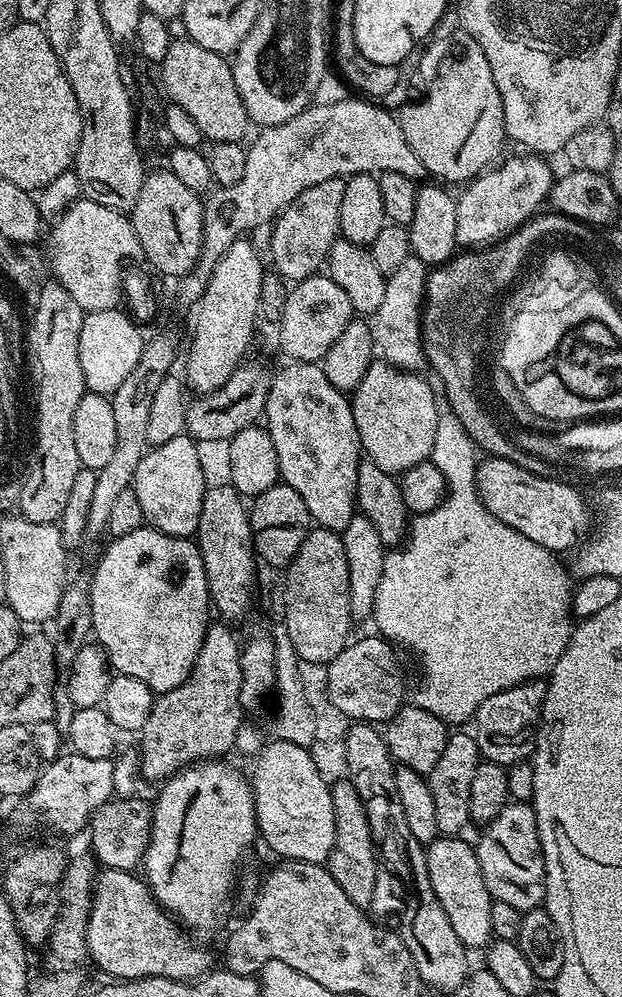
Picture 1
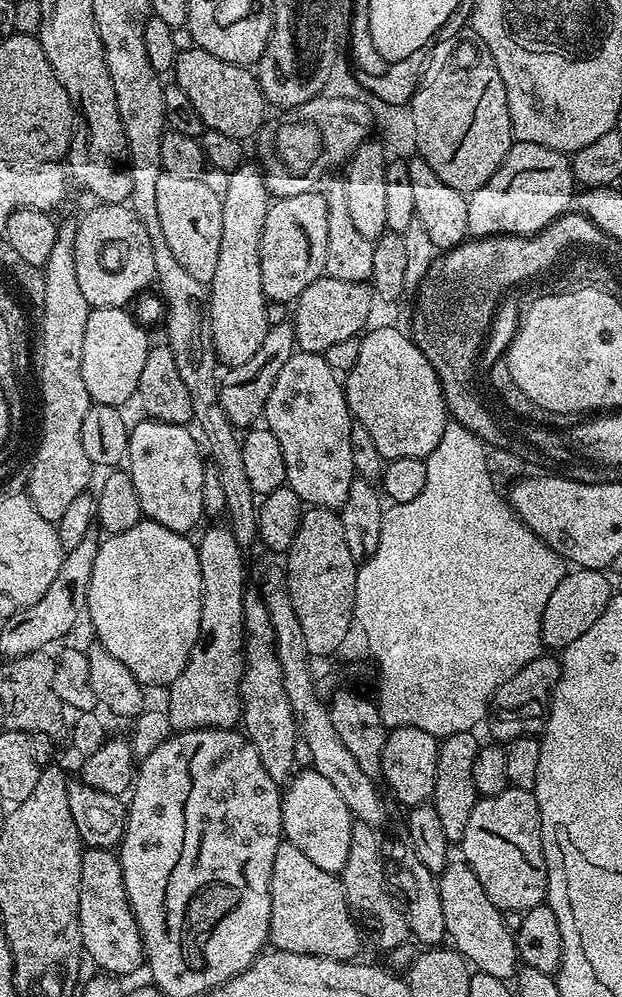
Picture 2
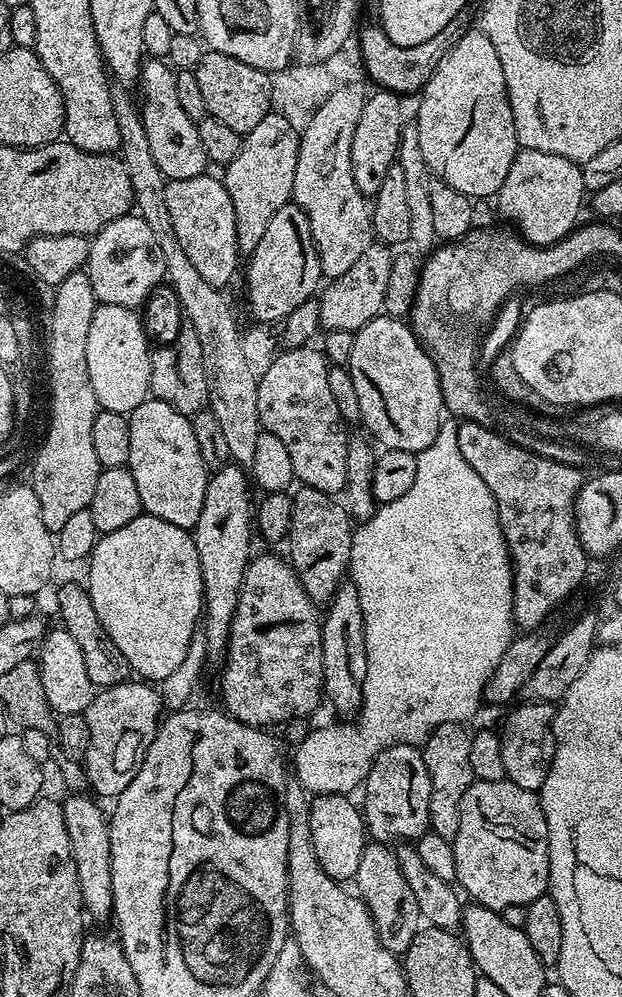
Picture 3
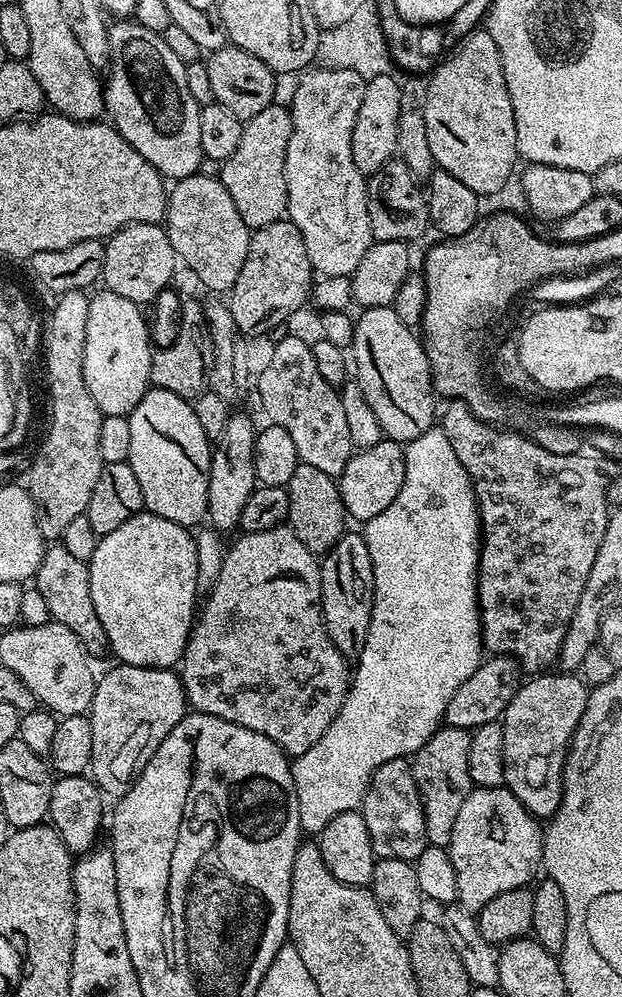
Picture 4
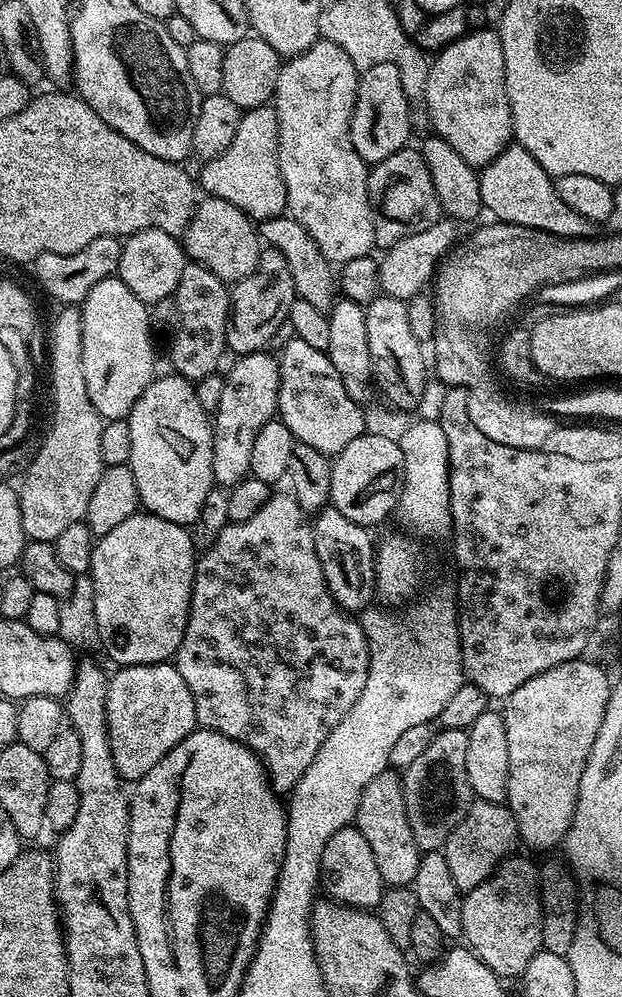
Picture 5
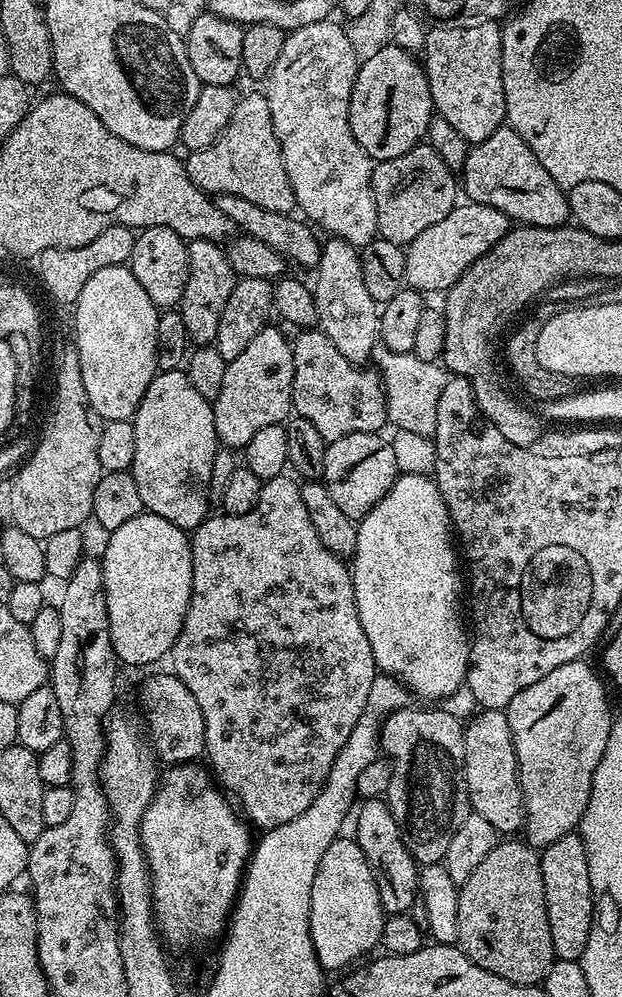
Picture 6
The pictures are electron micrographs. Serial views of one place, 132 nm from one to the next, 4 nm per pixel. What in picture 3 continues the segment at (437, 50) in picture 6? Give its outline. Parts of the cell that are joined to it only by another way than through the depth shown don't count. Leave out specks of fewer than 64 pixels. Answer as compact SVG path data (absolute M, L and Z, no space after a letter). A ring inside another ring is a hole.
M479 30L465 31L455 37L453 46L438 62L432 77L419 93L420 105L416 108L414 123L418 130L418 146L422 146L422 158L429 173L437 180L445 180L454 190L469 198L495 197L518 151L514 114L506 90L506 78L502 74L502 62L498 62L498 50L486 34Z

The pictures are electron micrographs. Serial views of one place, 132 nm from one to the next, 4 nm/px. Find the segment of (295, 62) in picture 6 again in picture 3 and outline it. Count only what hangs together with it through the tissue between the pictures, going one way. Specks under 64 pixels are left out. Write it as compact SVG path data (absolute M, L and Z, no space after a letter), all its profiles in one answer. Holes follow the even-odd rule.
M360 82L342 86L334 90L334 94L330 94L330 98L322 102L322 106L318 106L316 113L308 119L308 123L302 129L298 162L294 170L292 200L302 209L310 222L310 234L314 238L316 253L320 256L320 271L329 281L337 280L342 274L346 274L346 270L350 270L350 266L354 266L354 262L358 262L358 258L362 258L362 254L366 254L366 250L374 243L370 204L354 183L350 162L354 126L358 126L358 118L362 118L362 106L366 99L364 86Z

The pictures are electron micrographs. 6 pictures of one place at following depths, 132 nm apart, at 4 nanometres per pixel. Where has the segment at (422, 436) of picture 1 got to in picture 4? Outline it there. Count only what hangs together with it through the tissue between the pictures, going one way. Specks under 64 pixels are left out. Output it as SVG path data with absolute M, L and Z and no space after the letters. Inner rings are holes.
M390 306L366 308L359 314L350 349L354 380L362 394L366 394L366 402L370 402L370 410L374 410L378 418L378 426L382 426L387 439L397 442L426 434L438 420L438 397L432 387L432 371L421 337L413 329L402 326Z

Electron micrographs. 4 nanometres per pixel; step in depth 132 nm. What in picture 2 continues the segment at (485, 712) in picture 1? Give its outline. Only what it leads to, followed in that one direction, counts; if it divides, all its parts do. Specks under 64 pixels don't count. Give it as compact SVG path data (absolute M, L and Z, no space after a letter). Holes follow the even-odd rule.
M541 654L538 658L526 662L526 666L522 666L522 670L518 670L518 674L514 674L514 678L510 678L510 682L502 685L492 697L486 725L488 724L489 730L497 736L495 737L497 741L511 742L520 736L539 733L543 729L548 715L546 701L551 697L560 677L559 659L555 655L552 655L553 657L548 655L552 654Z

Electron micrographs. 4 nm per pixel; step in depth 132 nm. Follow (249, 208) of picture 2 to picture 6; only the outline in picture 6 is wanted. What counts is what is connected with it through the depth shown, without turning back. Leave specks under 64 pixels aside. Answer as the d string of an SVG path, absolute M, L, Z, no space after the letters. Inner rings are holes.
M263 91L252 92L249 96L241 95L234 106L234 114L230 114L230 122L226 130L206 150L189 152L184 161L186 174L190 174L190 182L198 186L209 196L215 198L220 195L237 195L238 198L262 206L267 211L291 213L296 208L294 190L290 186L290 178L286 178L286 166L280 153L280 143L272 129L270 106L268 97Z

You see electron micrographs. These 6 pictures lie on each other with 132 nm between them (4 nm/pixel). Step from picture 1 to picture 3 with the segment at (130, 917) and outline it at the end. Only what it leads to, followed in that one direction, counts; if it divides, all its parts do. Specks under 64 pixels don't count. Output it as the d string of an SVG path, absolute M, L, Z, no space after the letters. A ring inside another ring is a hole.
M68 794L62 800L66 834L70 834L70 850L74 870L78 870L78 886L82 894L85 913L96 920L112 916L112 887L110 886L110 830L109 817L88 794Z

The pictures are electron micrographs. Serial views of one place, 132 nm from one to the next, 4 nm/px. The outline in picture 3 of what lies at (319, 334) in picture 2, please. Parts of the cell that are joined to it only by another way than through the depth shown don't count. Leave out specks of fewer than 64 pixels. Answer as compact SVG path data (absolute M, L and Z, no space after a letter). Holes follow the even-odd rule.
M372 243L366 254L362 254L362 258L358 258L358 262L354 262L354 266L346 270L346 274L331 281L327 285L329 288L325 287L319 293L321 329L328 332L346 330L355 334L362 326L366 326L373 318L384 312L386 285L390 279L390 262L393 255L393 249L389 245Z

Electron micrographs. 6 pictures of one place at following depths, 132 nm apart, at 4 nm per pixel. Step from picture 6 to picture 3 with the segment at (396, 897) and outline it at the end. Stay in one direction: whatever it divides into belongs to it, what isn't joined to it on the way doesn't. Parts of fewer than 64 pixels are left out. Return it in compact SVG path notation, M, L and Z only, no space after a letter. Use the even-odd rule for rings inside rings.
M395 744L383 748L374 758L364 779L362 793L362 815L366 825L366 832L376 842L415 842L429 831L428 815L430 814L430 774L426 770L423 751L415 744Z

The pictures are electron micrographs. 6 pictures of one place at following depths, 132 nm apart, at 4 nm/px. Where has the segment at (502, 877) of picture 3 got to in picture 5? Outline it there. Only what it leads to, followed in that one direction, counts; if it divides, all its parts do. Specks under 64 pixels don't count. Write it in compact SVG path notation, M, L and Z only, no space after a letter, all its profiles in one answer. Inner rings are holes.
M476 800L468 807L468 814L458 822L442 849L450 874L460 887L461 893L474 890L496 869L507 856L513 855L517 847L516 823L507 803L495 804L485 800Z

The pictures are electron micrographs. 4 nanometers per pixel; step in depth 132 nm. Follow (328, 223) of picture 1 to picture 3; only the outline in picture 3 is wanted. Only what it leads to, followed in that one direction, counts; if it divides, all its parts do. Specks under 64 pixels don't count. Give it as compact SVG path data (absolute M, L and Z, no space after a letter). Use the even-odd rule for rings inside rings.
M295 202L282 206L282 210L278 210L278 214L274 214L274 218L270 218L270 223L262 233L262 239L258 242L258 246L254 246L254 250L247 257L246 268L247 264L248 308L252 311L253 318L260 320L261 325L275 320L284 321L291 312L298 310L298 306L302 306L302 302L313 299L317 295L318 289L321 287L320 280L322 281L320 256L316 253L314 238L310 234L310 222Z

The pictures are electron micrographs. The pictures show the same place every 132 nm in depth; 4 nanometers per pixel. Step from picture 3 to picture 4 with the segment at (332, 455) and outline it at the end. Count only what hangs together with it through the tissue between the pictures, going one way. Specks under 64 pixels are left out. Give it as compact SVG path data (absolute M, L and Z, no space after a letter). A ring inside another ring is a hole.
M284 336L272 348L272 357L264 364L254 384L260 391L260 404L271 423L282 426L298 450L300 463L322 470L338 478L346 470L354 451L350 442L350 426L346 423L346 414L342 410L340 393L314 366L314 354L311 343L300 336Z

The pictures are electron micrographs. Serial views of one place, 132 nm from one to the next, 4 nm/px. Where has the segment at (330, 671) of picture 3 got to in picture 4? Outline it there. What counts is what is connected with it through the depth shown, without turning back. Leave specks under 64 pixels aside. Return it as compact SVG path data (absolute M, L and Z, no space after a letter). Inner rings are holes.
M345 531L329 552L323 553L320 560L320 605L324 615L324 625L330 634L330 642L338 646L340 653L346 658L359 658L362 646L366 646L366 634L370 634L370 614L374 602L374 566L370 562L370 554L366 550L366 542L359 531Z

